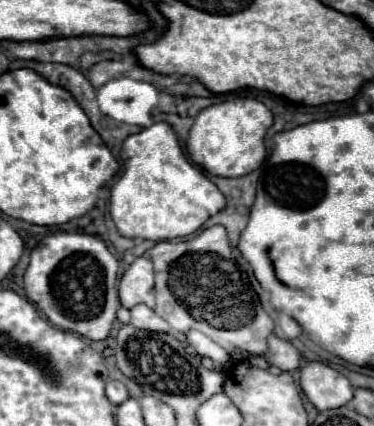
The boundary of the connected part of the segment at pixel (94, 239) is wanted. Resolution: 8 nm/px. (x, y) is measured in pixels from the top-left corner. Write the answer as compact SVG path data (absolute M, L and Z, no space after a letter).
M82 232L52 234L32 250L24 288L30 302L34 302L54 326L66 332L78 332L90 340L104 340L120 308L118 260L98 236Z

